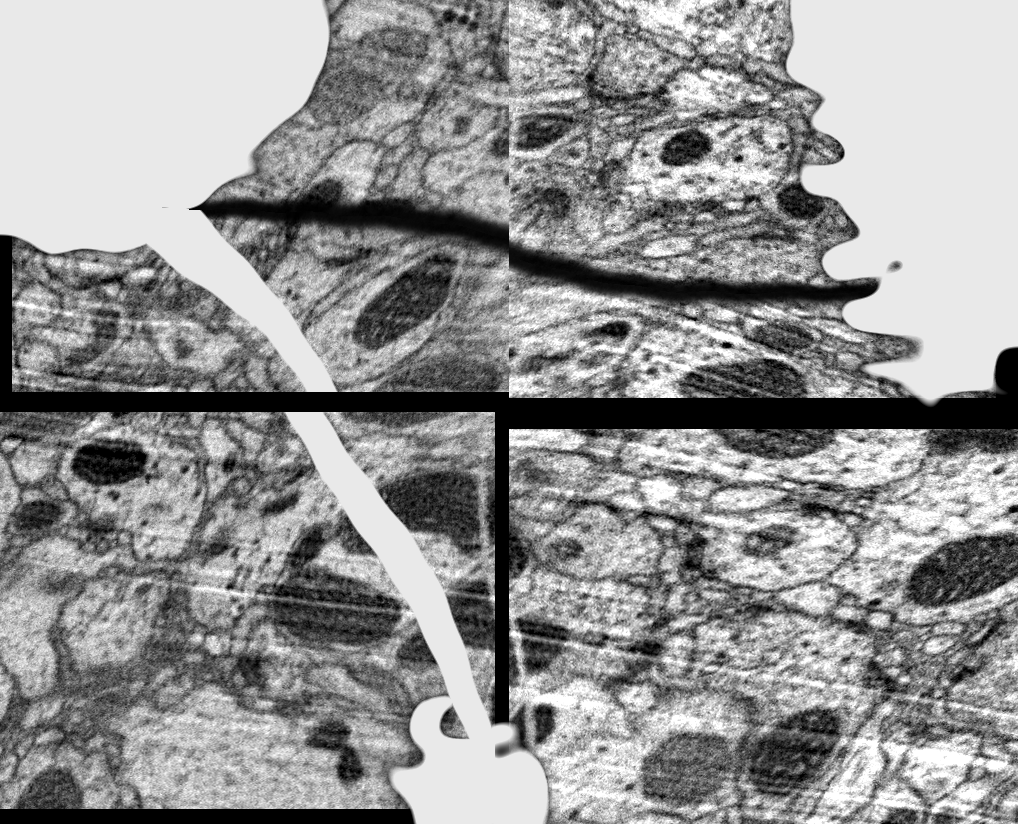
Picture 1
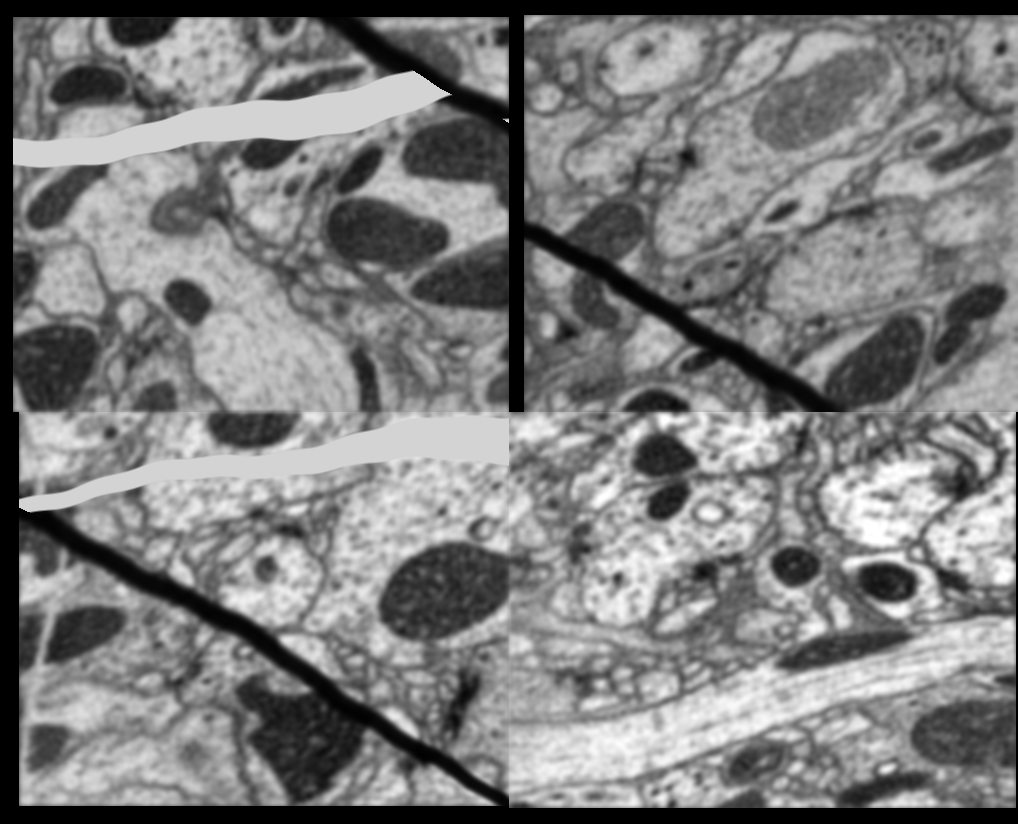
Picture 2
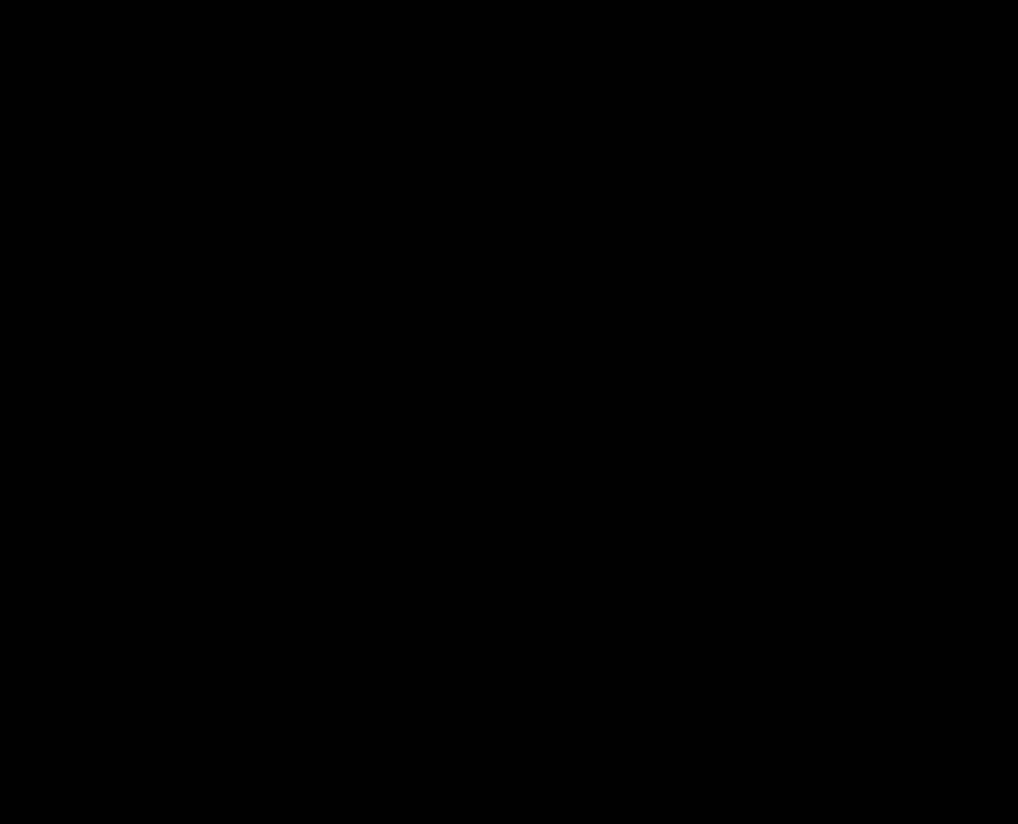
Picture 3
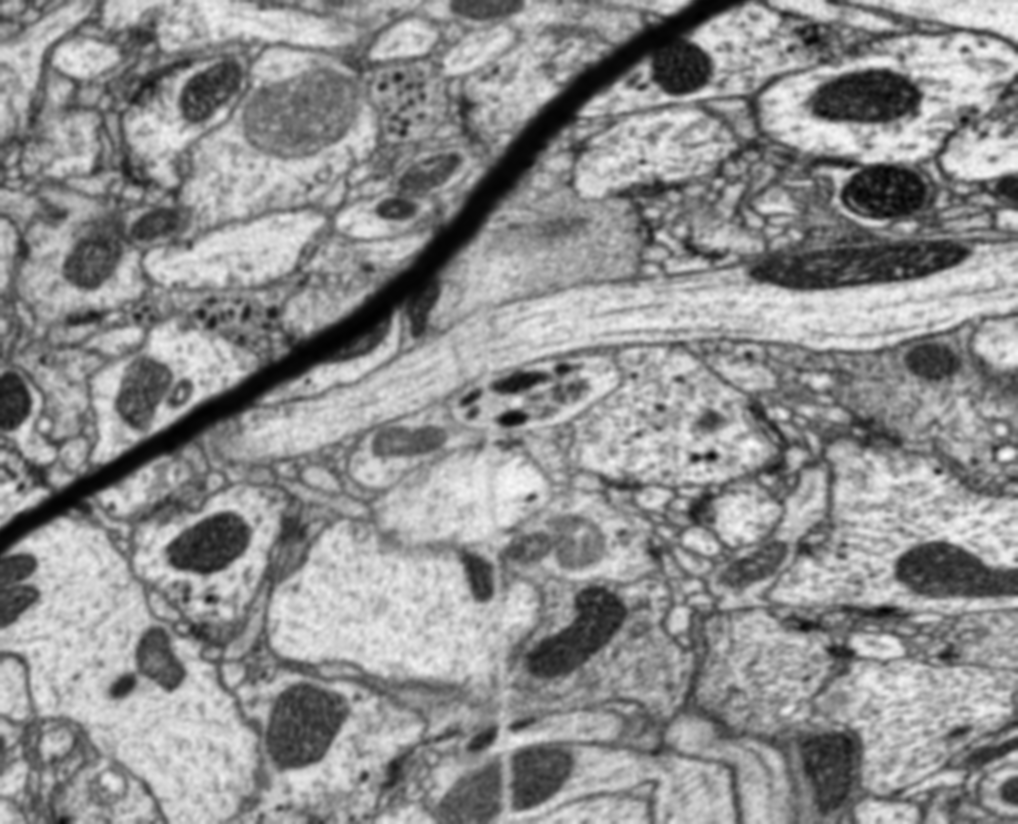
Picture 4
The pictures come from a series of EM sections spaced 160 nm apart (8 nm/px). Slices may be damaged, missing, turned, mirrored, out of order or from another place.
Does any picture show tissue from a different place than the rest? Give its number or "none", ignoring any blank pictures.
none

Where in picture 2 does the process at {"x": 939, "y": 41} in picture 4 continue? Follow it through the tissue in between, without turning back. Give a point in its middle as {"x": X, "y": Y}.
{"x": 886, "y": 507}

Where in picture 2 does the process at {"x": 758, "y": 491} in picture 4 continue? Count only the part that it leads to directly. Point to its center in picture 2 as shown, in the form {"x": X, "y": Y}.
{"x": 276, "y": 582}

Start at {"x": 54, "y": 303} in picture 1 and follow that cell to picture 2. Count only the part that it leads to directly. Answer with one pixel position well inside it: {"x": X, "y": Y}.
{"x": 551, "y": 268}

